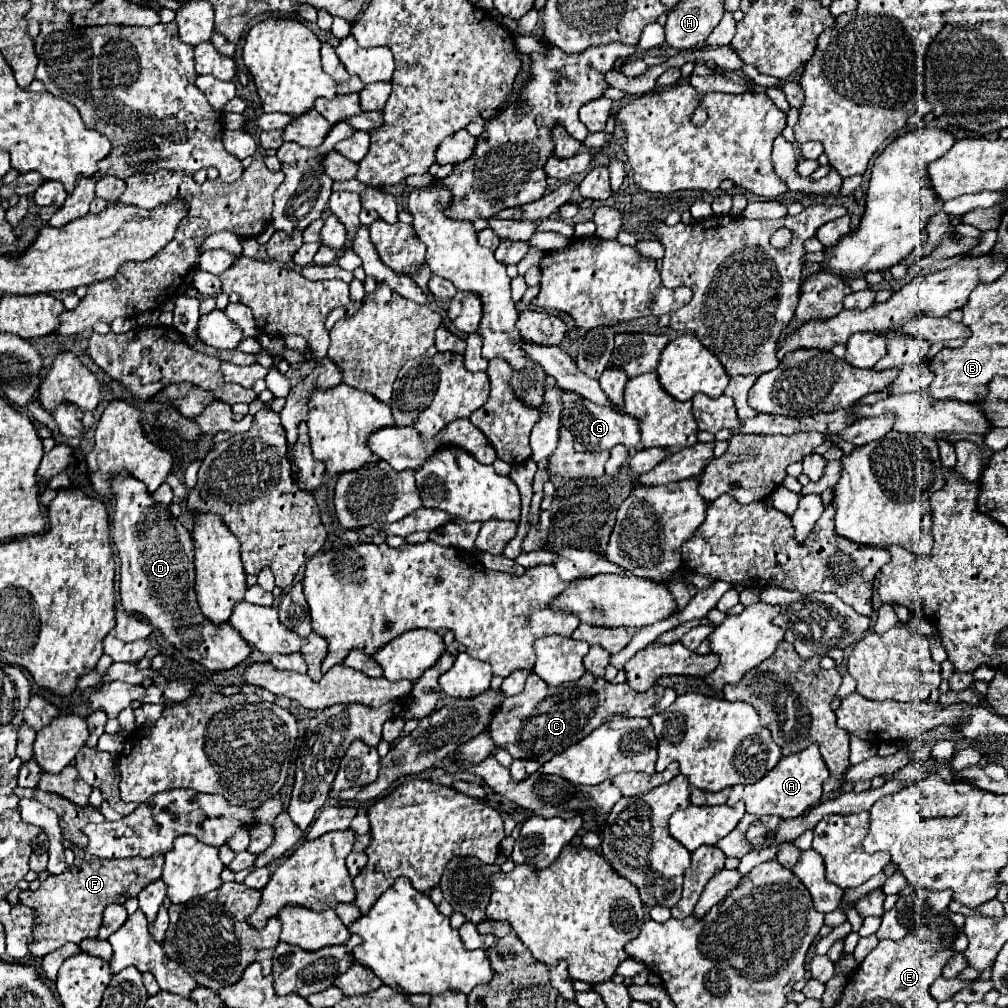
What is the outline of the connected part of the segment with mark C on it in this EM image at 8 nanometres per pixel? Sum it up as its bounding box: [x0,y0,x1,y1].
[490,673,676,763]

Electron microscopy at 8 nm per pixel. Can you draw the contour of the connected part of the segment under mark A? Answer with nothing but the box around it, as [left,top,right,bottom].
[728,745,830,819]

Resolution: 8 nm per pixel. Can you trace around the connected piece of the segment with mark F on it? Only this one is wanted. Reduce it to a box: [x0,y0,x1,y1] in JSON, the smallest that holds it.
[20,853,162,957]

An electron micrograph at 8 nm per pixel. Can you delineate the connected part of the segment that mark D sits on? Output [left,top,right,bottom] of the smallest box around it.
[112,473,252,671]

